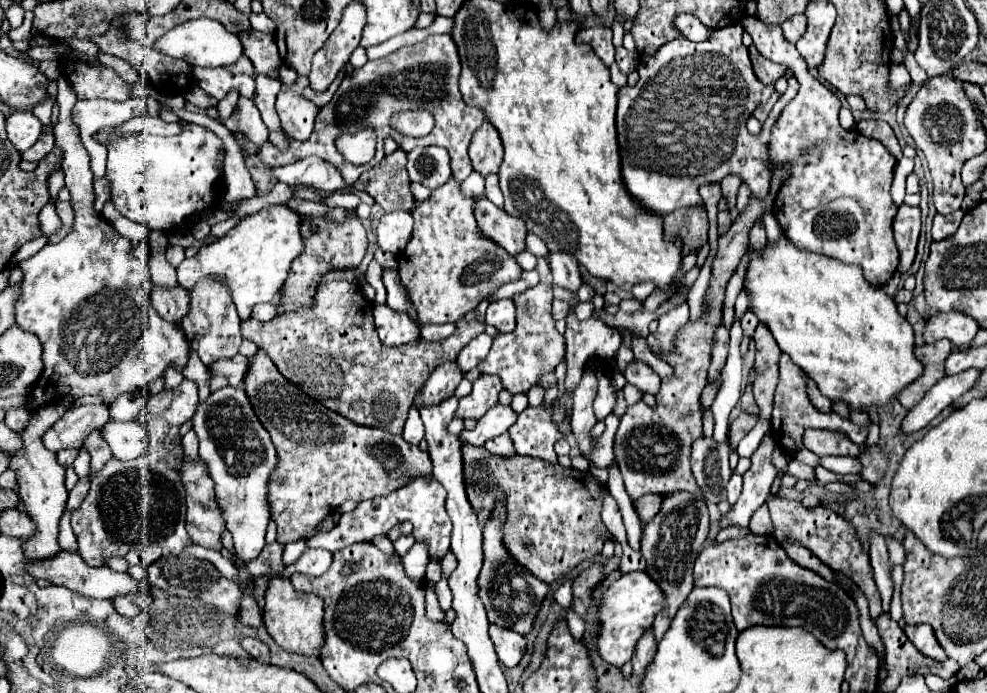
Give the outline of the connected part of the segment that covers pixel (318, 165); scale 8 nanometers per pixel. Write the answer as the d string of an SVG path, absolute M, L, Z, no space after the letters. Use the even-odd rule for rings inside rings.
M308 156L298 162L276 166L270 170L278 182L284 182L288 186L302 184L302 186L312 186L322 192L336 192L340 188L348 190L348 186L340 178L340 172L318 156Z

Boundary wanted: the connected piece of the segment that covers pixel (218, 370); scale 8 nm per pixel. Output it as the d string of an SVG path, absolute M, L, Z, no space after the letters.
M236 354L234 358L220 358L218 362L214 362L214 366L208 366L210 376L228 378L230 386L240 386L246 370L248 370L248 358L242 354Z

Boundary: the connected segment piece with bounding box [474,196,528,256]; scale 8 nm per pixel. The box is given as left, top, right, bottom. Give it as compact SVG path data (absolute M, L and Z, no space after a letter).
M486 196L476 200L474 214L478 220L478 228L488 238L496 240L504 250L512 256L518 256L526 250L526 224L520 218L506 214L504 208L494 206Z

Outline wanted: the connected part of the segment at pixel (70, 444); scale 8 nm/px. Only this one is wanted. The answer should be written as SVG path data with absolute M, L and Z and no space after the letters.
M76 406L70 408L52 428L44 432L44 446L50 452L64 448L80 448L86 436L108 422L108 406Z

